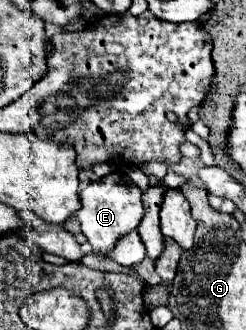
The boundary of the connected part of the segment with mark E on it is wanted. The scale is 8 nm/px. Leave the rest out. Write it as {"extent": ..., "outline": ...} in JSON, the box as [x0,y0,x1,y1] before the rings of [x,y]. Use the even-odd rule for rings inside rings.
{"extent":[76,172,144,254],"outline":[[[116,172],[102,176],[96,182],[90,182],[80,192],[80,202],[82,202],[82,208],[76,212],[76,218],[80,220],[82,234],[92,244],[94,254],[104,254],[112,250],[120,236],[138,228],[138,222],[142,220],[142,214],[144,214],[140,188],[130,178]]]}

